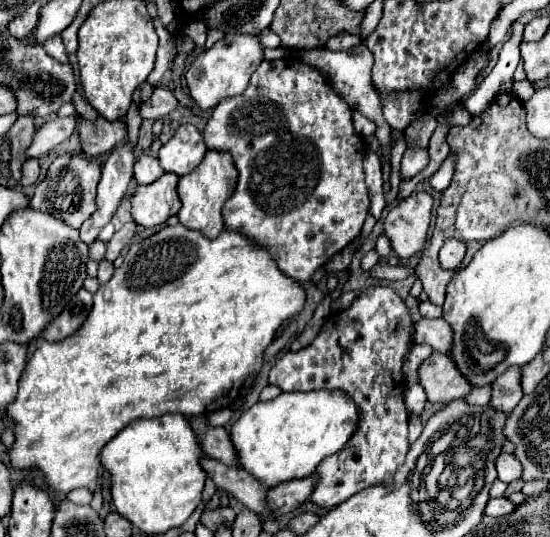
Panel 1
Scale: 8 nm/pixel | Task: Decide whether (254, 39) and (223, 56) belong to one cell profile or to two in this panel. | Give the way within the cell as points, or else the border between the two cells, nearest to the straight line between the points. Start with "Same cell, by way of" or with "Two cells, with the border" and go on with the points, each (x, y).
Same cell, by way of (237, 45)

